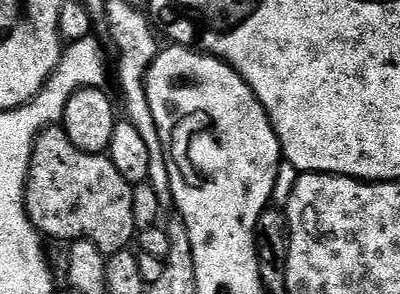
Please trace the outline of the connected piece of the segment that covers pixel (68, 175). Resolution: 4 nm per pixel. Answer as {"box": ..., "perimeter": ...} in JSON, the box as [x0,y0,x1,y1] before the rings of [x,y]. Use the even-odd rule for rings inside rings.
{"box":[25,124,138,255],"perimeter":[[[60,124],[50,125],[37,136],[33,148],[29,181],[25,184],[25,210],[30,223],[46,238],[54,237],[57,241],[65,241],[64,243],[90,241],[95,243],[95,247],[99,247],[101,253],[108,255],[130,248],[134,244],[138,229],[132,214],[133,188],[134,186],[125,182],[123,175],[119,175],[119,171],[115,171],[108,156],[79,151],[79,147],[71,143]]]}

